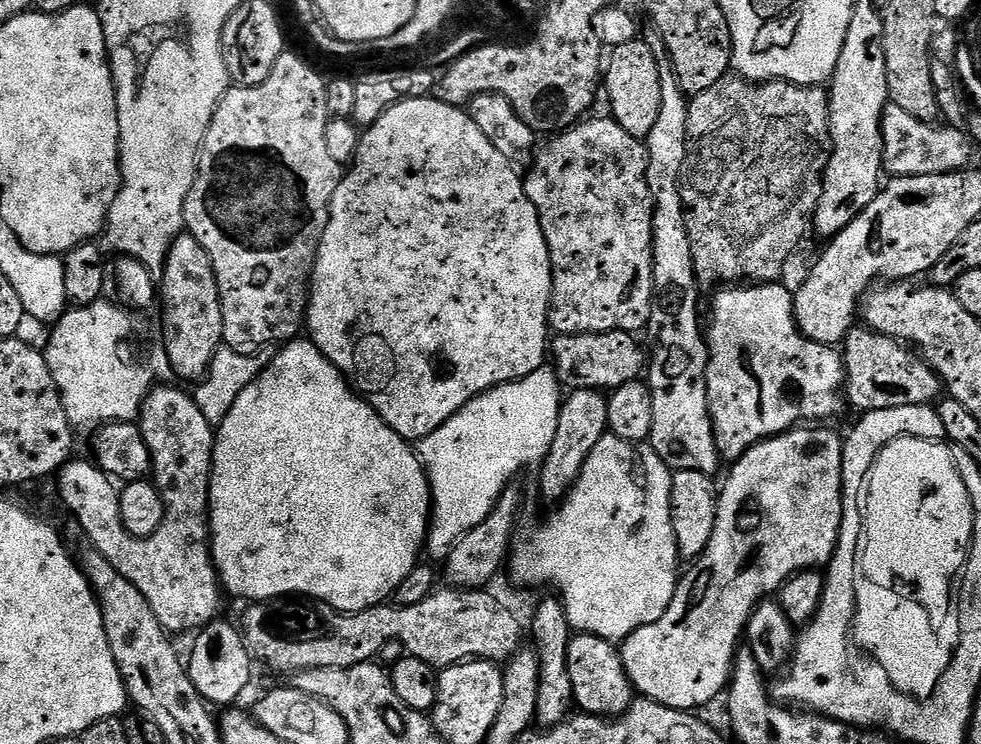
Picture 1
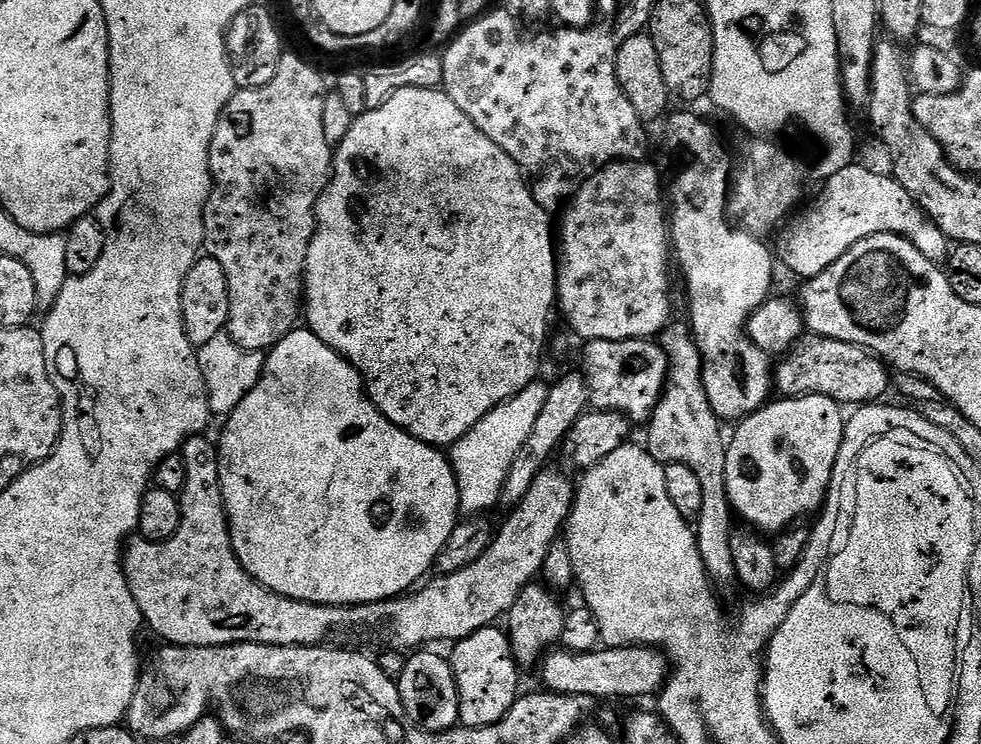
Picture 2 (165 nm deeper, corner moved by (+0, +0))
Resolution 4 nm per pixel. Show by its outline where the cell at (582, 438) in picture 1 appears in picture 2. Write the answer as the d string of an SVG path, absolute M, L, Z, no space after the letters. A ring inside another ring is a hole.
M204 434L192 436L182 449L186 462L186 486L179 495L182 522L174 538L161 544L143 538L129 539L122 557L124 577L130 594L134 594L134 602L138 602L138 610L144 616L144 624L152 627L164 642L177 648L220 648L223 644L246 643L291 648L320 646L327 641L324 639L331 632L344 632L347 628L369 628L372 632L380 632L381 638L389 640L392 643L389 645L396 650L420 648L423 644L434 643L435 640L461 640L478 630L491 628L507 617L518 594L522 594L526 585L540 576L542 562L546 562L546 554L552 543L565 531L578 495L574 484L568 481L567 474L559 472L555 466L549 466L538 474L538 478L534 478L534 486L526 490L526 498L522 498L522 502L518 502L507 513L504 525L495 529L490 546L484 551L482 558L478 558L478 562L470 562L466 570L458 570L449 576L437 575L436 580L429 579L423 586L399 598L374 604L308 604L305 600L292 600L289 596L280 596L269 588L262 587L238 562L222 498L220 453L217 445L213 441L211 444L206 437Z

